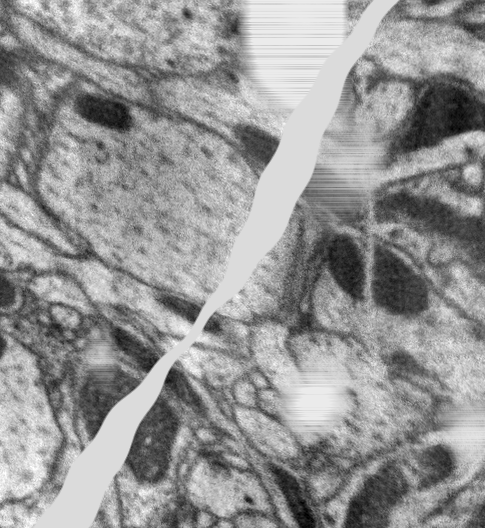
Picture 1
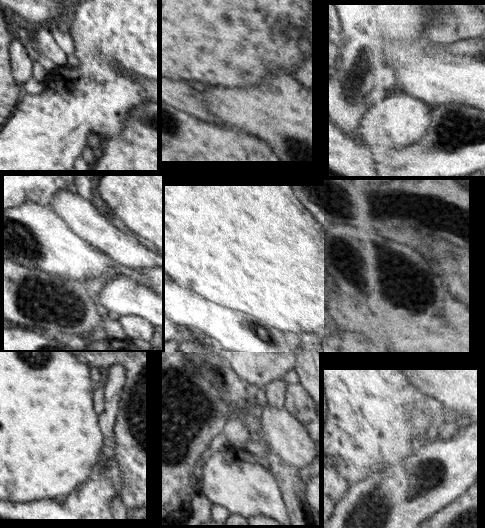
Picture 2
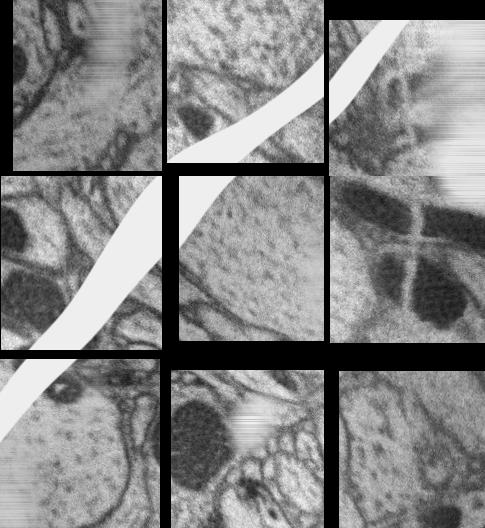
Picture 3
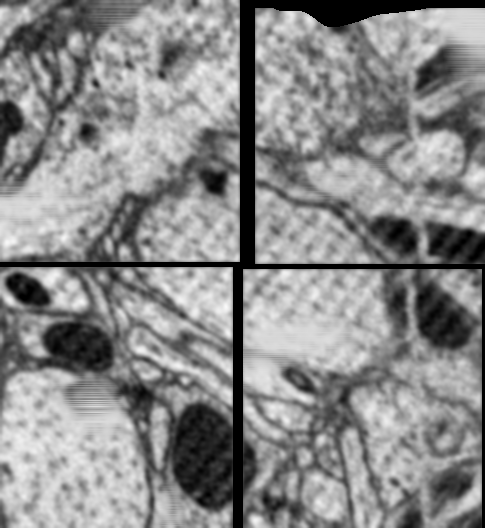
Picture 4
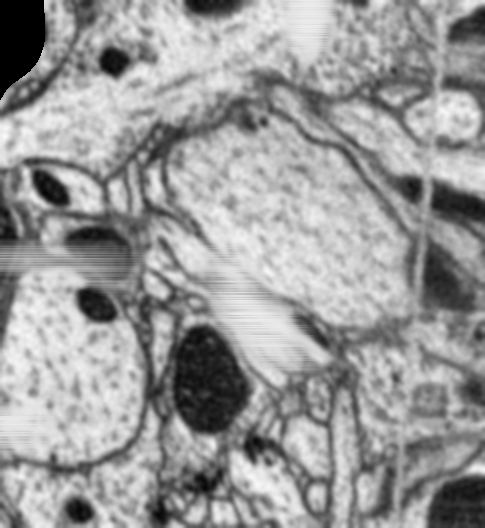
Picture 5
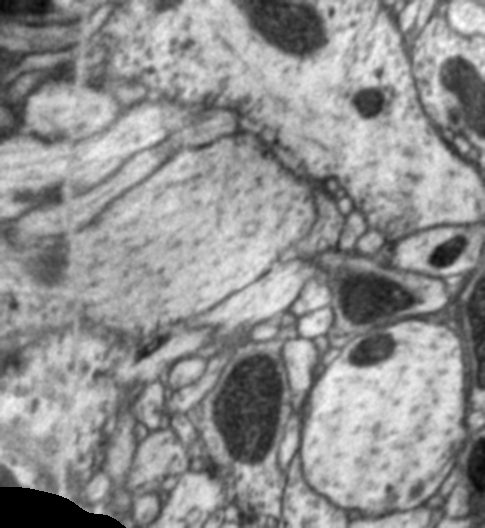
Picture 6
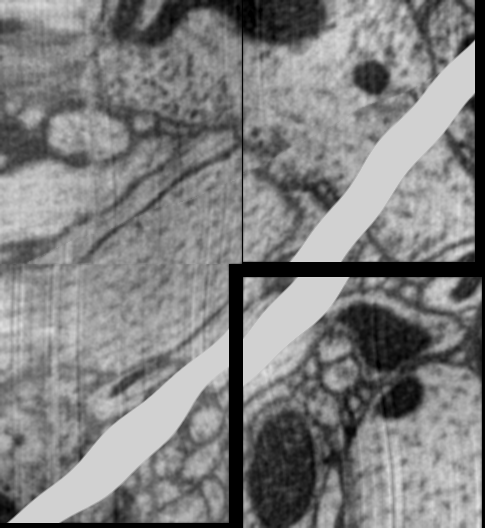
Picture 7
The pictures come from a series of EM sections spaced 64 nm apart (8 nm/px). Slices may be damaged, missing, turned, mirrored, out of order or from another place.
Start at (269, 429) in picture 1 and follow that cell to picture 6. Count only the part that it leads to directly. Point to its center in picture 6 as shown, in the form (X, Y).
(163, 454)

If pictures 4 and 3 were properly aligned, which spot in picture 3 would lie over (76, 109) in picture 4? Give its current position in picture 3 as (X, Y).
(83, 57)

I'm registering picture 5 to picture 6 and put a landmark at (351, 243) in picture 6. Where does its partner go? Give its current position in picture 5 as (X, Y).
(137, 201)

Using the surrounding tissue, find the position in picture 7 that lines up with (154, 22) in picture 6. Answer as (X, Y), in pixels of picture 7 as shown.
(155, 49)

